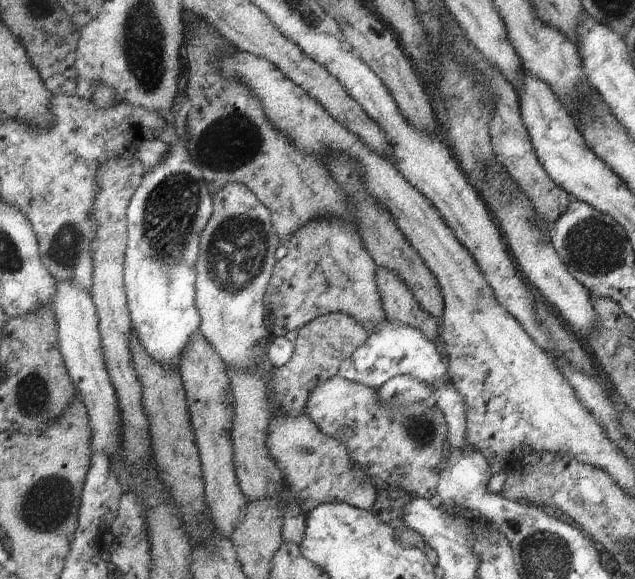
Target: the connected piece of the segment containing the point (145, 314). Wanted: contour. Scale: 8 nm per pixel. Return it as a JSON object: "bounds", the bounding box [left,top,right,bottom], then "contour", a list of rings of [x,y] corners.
{"bounds":[124,130,214,370],"contour":[[[186,130],[161,164],[149,170],[131,197],[126,210],[127,248],[124,254],[124,283],[126,301],[132,328],[136,336],[156,363],[164,367],[175,366],[178,370],[179,356],[189,342],[190,336],[200,325],[199,311],[195,304],[196,262],[200,249],[200,236],[211,215],[214,200],[203,180],[201,169],[191,162],[186,149]]]}

